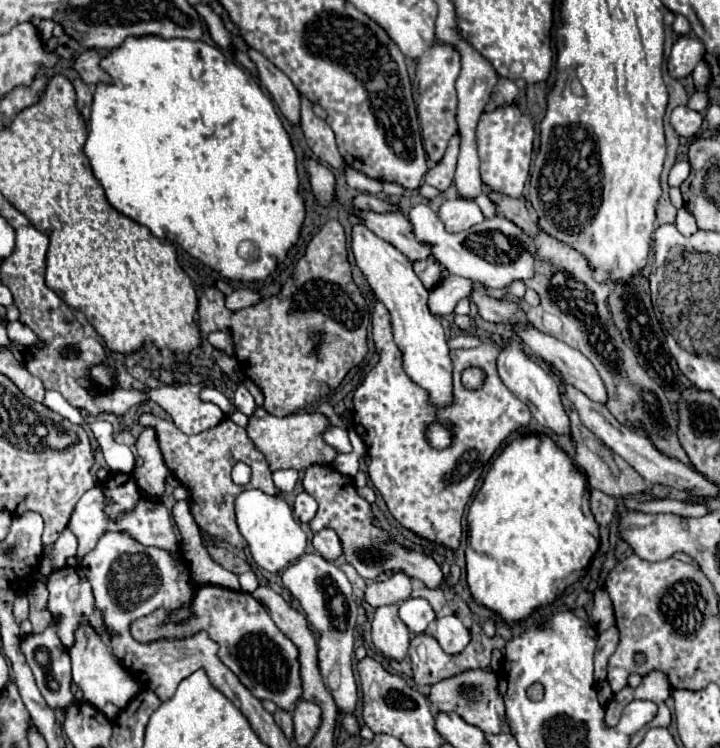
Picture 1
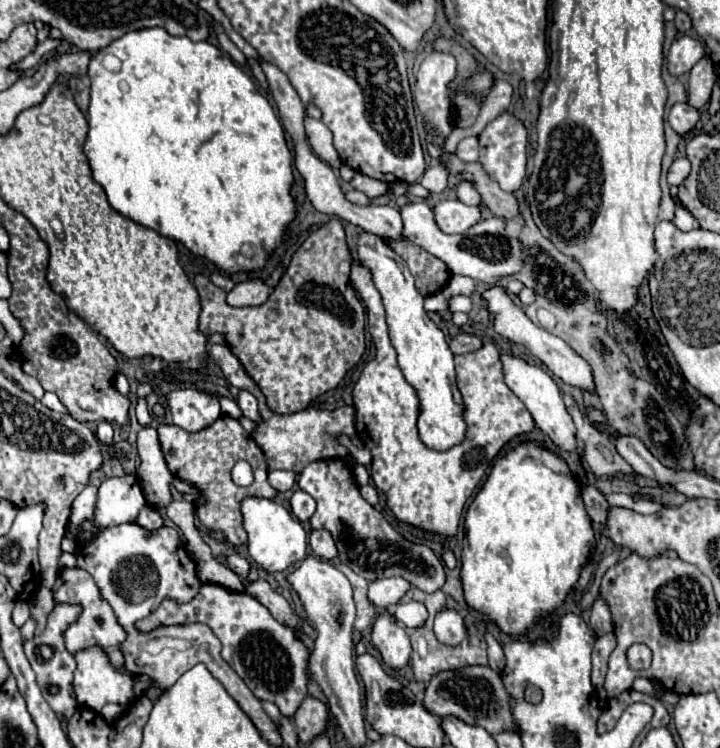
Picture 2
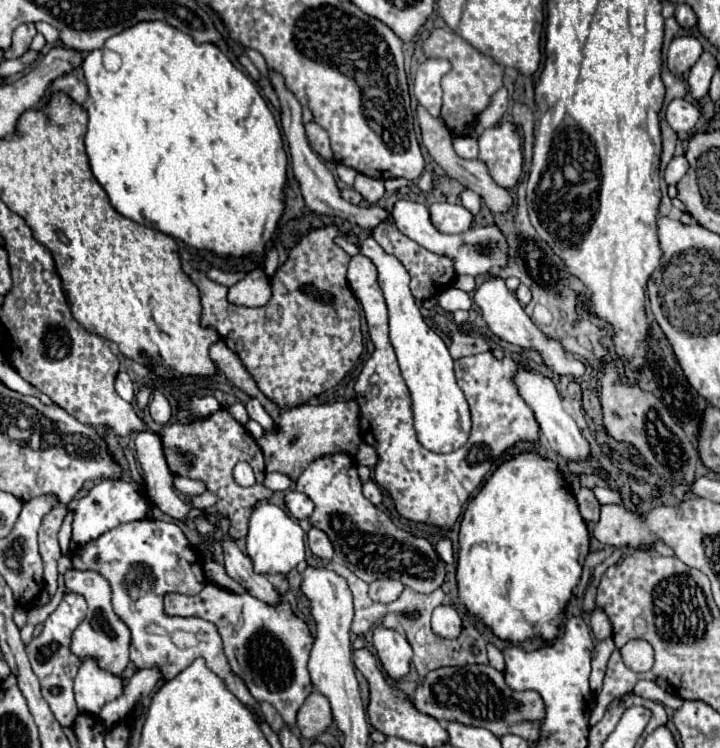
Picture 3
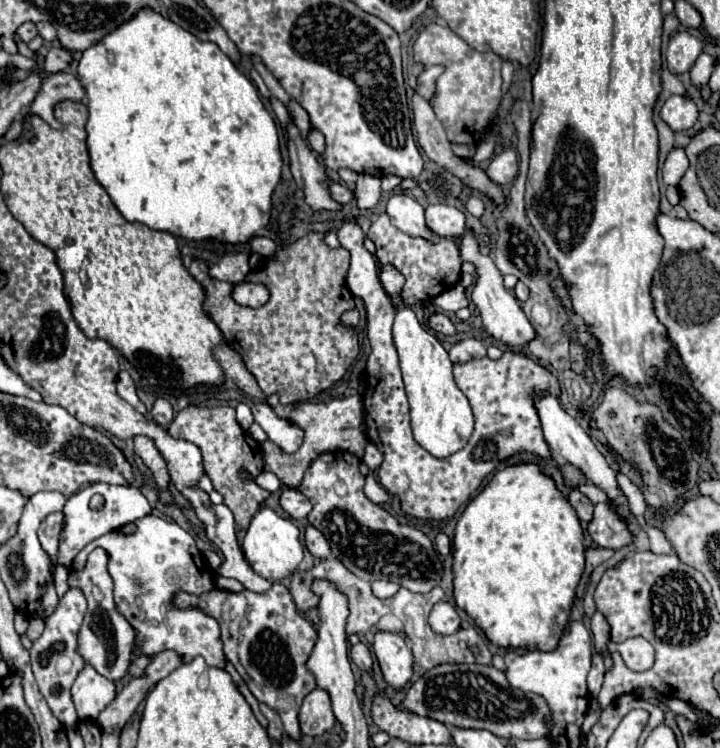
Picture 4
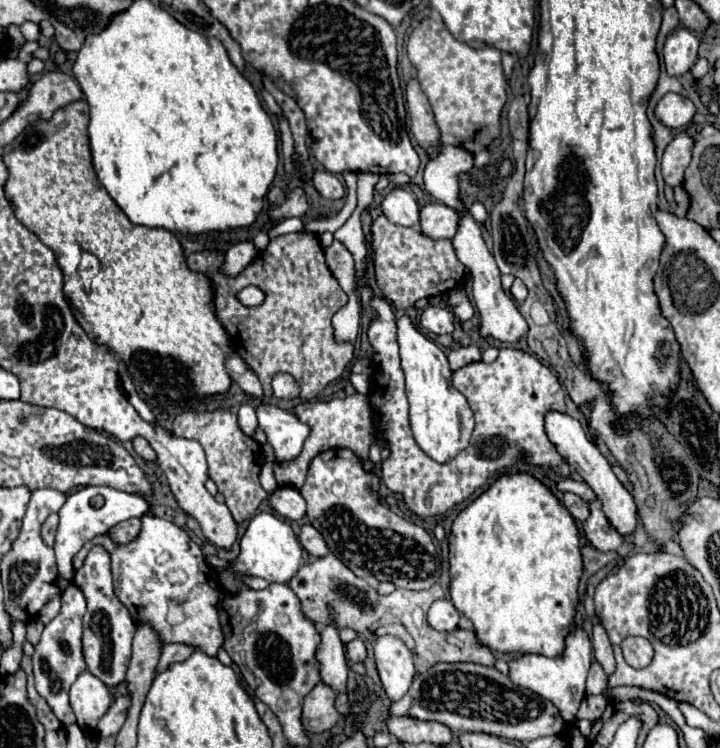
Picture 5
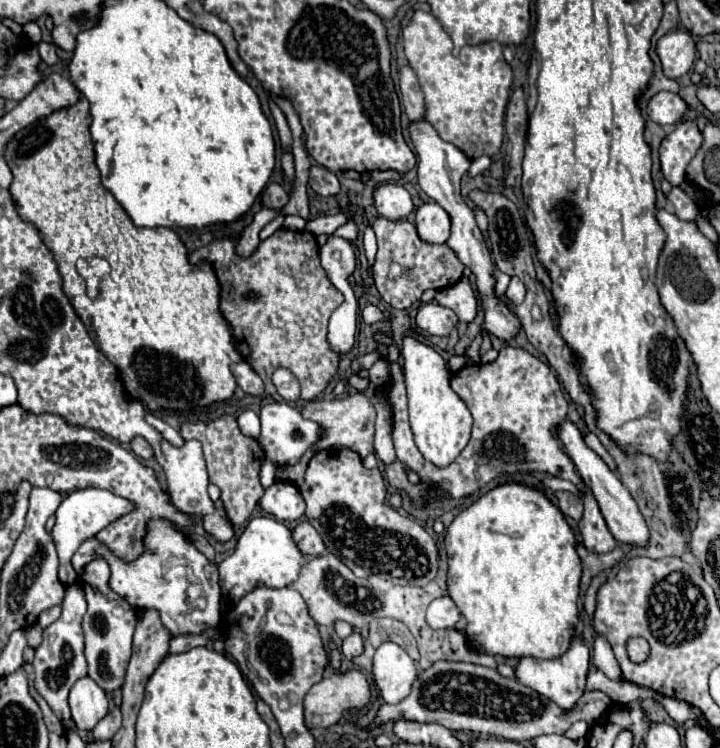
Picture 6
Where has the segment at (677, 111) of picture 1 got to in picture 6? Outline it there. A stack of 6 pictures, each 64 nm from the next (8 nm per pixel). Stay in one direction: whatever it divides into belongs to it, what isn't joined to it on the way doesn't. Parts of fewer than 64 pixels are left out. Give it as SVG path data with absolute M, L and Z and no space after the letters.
M658 92L648 100L646 112L660 126L672 126L686 116L686 102L674 92Z

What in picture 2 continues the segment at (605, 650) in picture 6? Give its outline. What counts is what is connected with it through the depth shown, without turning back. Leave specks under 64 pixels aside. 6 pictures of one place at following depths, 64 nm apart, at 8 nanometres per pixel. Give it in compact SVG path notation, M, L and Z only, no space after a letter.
M596 600L592 606L592 614L590 614L590 628L596 632L596 636L604 636L608 632L614 630L612 624L612 616L608 612L608 606L604 604L604 600Z

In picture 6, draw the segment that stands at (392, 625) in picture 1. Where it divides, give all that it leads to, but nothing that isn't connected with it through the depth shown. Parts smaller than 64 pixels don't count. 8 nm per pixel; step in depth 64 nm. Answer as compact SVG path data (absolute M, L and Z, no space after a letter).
M384 642L374 656L374 682L386 704L404 700L416 680L414 660L394 642Z

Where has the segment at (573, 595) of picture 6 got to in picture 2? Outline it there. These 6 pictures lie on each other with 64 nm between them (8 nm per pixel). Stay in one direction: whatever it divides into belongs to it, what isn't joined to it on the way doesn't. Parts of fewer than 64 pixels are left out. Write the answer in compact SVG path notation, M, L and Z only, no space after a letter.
M526 442L520 444L518 448L514 448L512 452L508 452L504 458L496 460L492 466L490 476L486 478L484 486L480 488L480 492L476 494L476 498L472 500L466 518L464 518L464 532L466 532L466 540L464 540L464 548L462 548L462 570L460 570L460 580L462 580L462 588L464 588L464 600L470 608L474 608L476 612L484 614L490 622L494 622L500 632L508 634L508 636L520 636L524 634L530 626L534 626L542 616L552 614L554 610L558 610L568 592L572 590L572 586L578 582L580 578L580 570L588 560L590 548L594 544L594 530L592 530L592 522L588 520L588 516L584 516L584 504L580 504L580 486L574 480L574 476L570 474L566 462L562 458L558 458L556 454L540 448L540 444L536 442Z

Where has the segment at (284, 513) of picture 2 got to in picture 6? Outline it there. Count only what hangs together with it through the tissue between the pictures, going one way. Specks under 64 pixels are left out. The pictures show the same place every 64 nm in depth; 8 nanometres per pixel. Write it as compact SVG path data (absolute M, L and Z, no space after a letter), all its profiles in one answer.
M258 516L252 518L242 532L242 536L236 542L236 550L230 558L226 558L218 570L220 570L220 588L222 588L222 600L220 600L220 610L224 612L226 606L236 604L242 600L246 594L250 594L260 582L268 588L284 588L290 586L302 568L304 556L296 548L290 530L278 522L272 516Z

